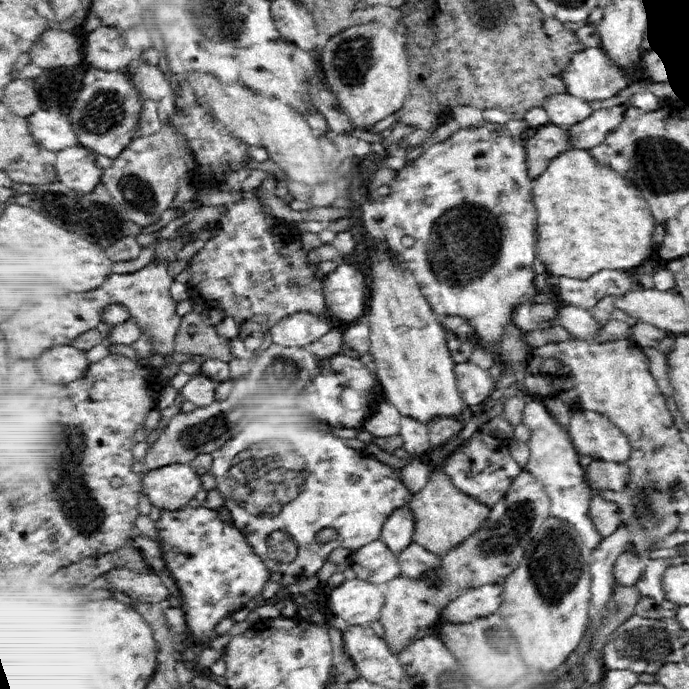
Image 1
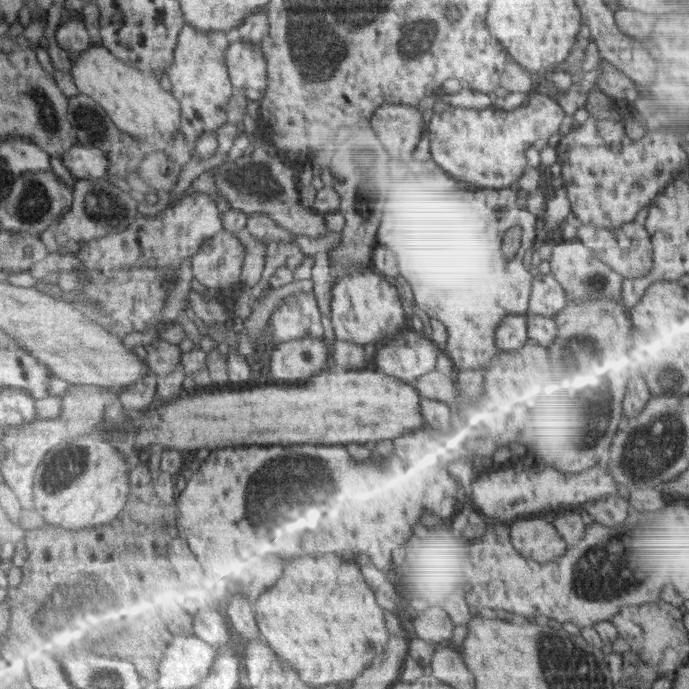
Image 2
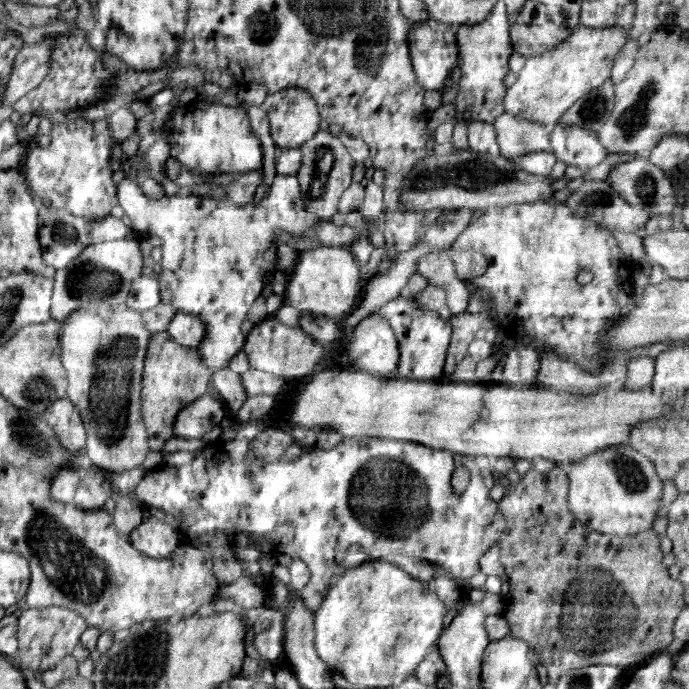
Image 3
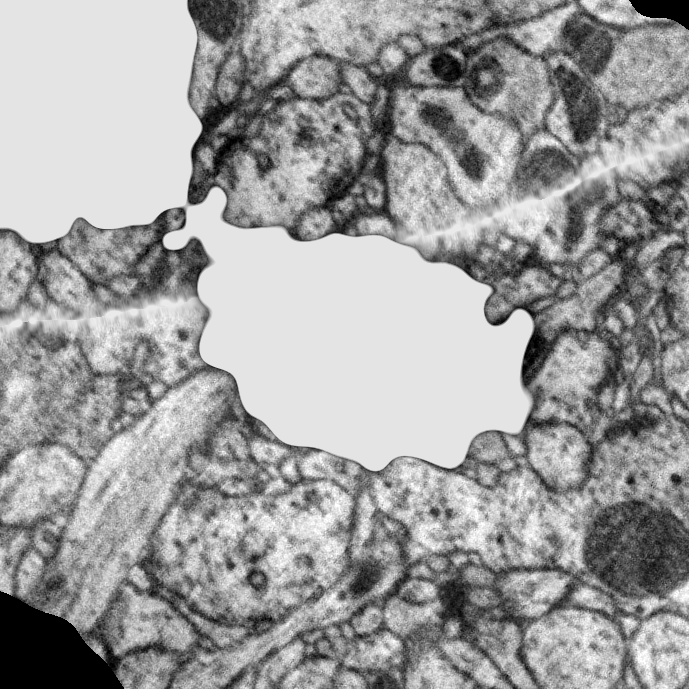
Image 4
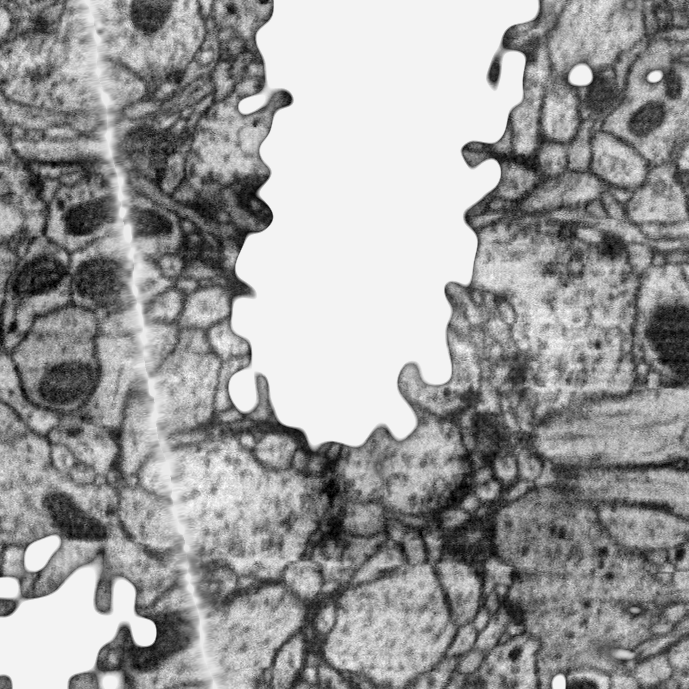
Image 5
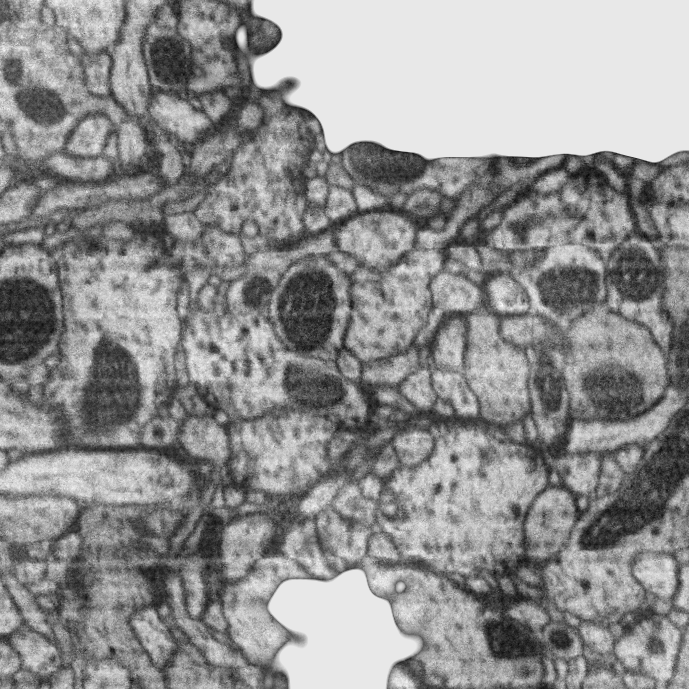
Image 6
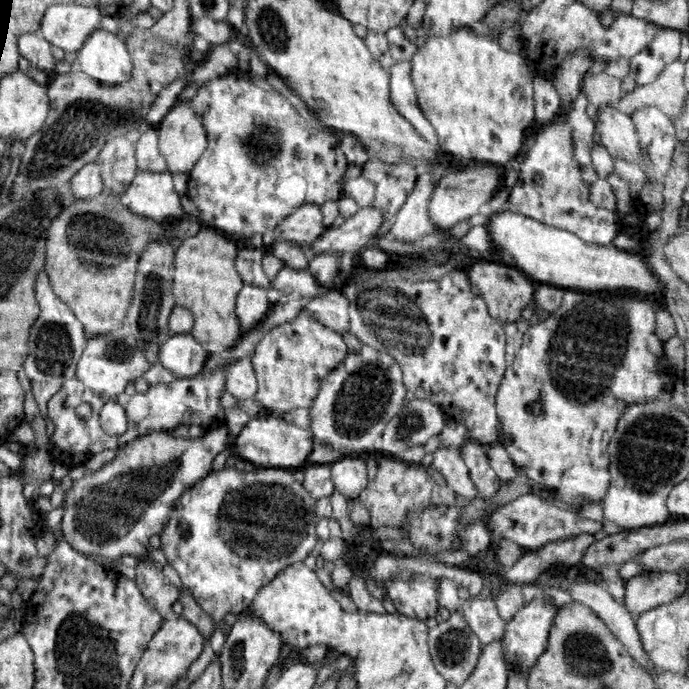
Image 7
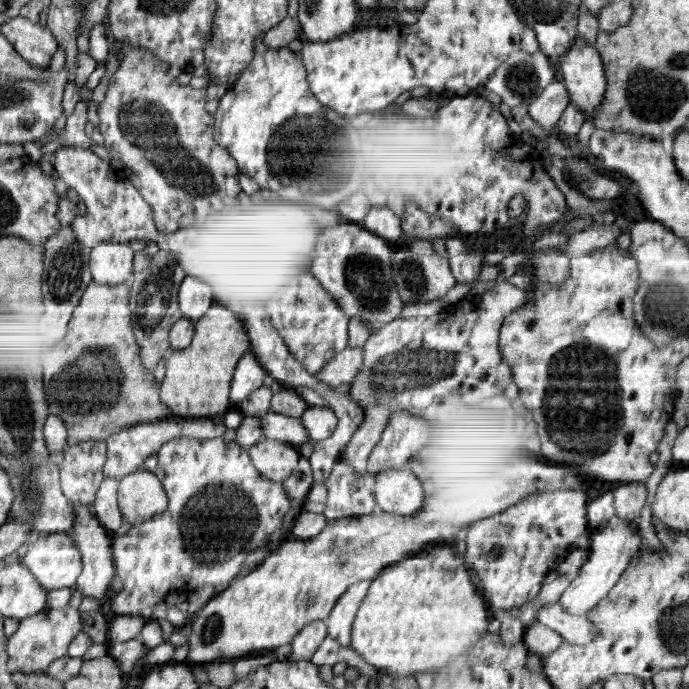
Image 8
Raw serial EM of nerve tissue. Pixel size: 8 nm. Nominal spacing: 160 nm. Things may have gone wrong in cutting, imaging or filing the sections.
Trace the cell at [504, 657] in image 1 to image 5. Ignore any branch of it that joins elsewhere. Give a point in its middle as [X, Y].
[56, 366]

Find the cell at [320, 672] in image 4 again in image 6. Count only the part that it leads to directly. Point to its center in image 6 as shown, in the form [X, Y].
[90, 138]

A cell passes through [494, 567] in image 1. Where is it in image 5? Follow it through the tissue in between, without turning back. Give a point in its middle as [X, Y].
[127, 340]

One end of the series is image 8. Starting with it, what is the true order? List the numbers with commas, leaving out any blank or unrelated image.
8, 7, 6, 5, 4, 3, 2, 1

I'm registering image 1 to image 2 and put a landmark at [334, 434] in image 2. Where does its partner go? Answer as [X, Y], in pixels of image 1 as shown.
[422, 311]

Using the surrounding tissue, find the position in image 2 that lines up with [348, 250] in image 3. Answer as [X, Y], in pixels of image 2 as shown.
[332, 254]

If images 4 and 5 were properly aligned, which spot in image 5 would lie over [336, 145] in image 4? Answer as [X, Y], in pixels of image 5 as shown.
[194, 481]

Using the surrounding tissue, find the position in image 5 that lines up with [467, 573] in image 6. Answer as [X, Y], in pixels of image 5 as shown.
[222, 580]

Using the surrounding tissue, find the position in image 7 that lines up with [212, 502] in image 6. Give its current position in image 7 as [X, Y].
[510, 222]

